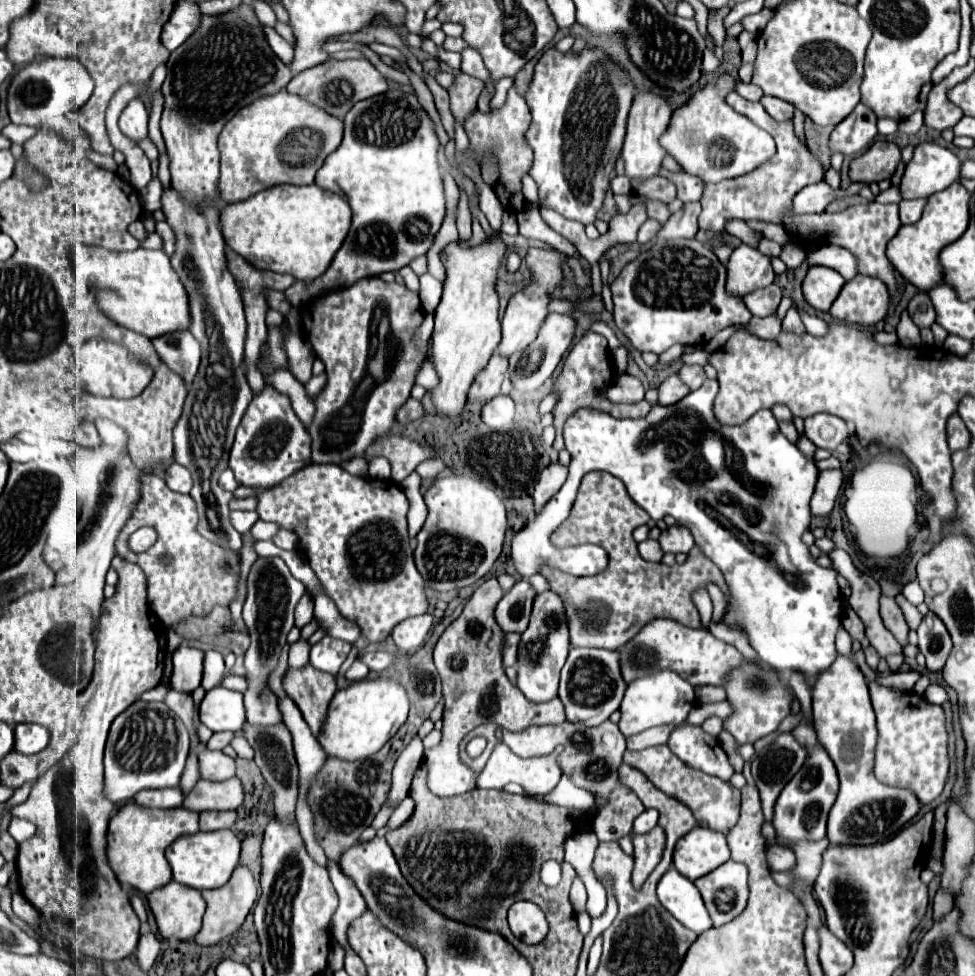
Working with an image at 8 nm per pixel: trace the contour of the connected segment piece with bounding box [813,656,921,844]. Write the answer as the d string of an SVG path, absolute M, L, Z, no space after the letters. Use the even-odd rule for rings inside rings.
M837 656L835 664L819 676L815 688L813 688L813 726L817 732L819 744L827 750L831 756L837 772L839 772L839 796L829 812L827 822L827 838L831 844L877 844L891 840L899 828L903 828L907 822L911 822L919 810L921 802L919 798L907 790L907 788L893 788L889 784L881 784L875 778L873 766L875 766L875 746L877 746L877 726L875 726L875 712L869 700L869 686L861 670L855 666L851 658Z

